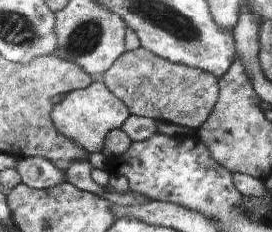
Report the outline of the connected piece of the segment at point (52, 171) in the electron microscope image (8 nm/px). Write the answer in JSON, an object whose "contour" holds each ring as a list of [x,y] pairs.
{"contour":[[[22,157],[17,160],[16,171],[21,182],[32,189],[47,190],[67,181],[65,173],[44,157]]]}

